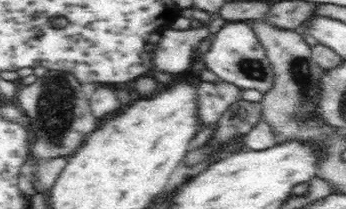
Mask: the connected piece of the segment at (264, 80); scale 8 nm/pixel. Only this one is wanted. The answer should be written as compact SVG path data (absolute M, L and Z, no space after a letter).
M227 22L211 40L209 50L205 53L198 53L195 50L193 58L203 61L219 80L235 84L241 89L256 89L265 94L271 90L275 79L266 50L255 36L253 27L245 22Z

